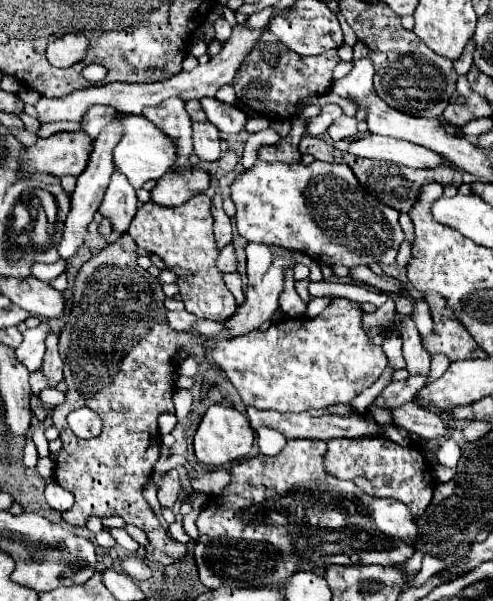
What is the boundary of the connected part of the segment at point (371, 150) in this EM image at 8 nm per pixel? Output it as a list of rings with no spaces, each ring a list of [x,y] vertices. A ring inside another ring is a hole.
[[[365,135],[359,141],[353,141],[347,149],[347,153],[355,157],[369,157],[379,161],[391,161],[397,165],[413,167],[413,169],[429,169],[439,167],[443,161],[431,151],[421,145],[413,145],[409,141],[393,139],[393,137],[381,137],[381,135]]]

